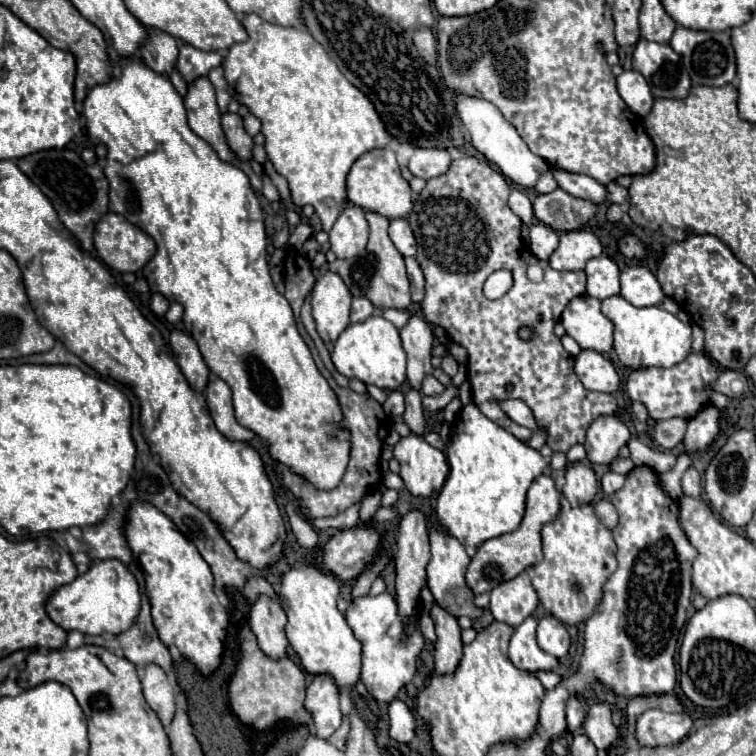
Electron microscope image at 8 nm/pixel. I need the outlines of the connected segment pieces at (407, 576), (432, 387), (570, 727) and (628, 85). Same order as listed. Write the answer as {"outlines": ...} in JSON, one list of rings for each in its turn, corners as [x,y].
{"outlines":[[[[413,509],[407,515],[403,515],[399,523],[399,533],[397,533],[397,603],[401,607],[401,615],[415,615],[415,607],[419,601],[419,591],[427,583],[425,579],[425,567],[429,563],[429,533],[427,533],[427,523],[425,515],[421,509]]],[[[429,373],[429,375],[425,375],[425,379],[423,379],[423,383],[421,383],[421,393],[423,395],[439,395],[441,391],[445,391],[445,387]]],[[[571,697],[565,705],[565,713],[567,713],[567,731],[569,733],[577,731],[585,719],[585,707],[581,705],[581,701],[577,697]]],[[[623,71],[617,77],[617,91],[625,105],[639,117],[645,117],[653,107],[653,95],[649,91],[649,85],[645,83],[645,77],[639,71]]]]}

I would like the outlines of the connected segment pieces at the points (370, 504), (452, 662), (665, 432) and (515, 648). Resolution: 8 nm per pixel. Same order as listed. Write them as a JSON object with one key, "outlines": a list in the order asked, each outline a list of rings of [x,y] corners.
{"outlines":[[[[379,491],[369,493],[369,495],[367,495],[367,497],[361,501],[359,519],[361,519],[363,523],[367,523],[367,521],[373,517],[373,513],[379,509],[379,501],[381,501],[381,493],[379,493]]],[[[433,603],[431,607],[431,619],[435,623],[437,631],[437,643],[435,643],[435,673],[445,675],[453,673],[459,659],[461,659],[461,627],[453,615],[449,615],[443,607]]],[[[673,417],[673,419],[665,419],[665,421],[657,421],[655,423],[655,443],[659,447],[677,447],[683,441],[687,429],[687,421],[681,417]]],[[[527,617],[519,627],[515,627],[515,633],[509,641],[509,659],[517,669],[525,671],[554,671],[561,673],[561,664],[557,657],[541,651],[537,647],[535,639],[537,619]]]]}

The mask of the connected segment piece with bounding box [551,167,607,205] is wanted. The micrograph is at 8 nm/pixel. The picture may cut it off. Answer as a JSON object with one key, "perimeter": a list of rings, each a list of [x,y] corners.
{"perimeter":[[[551,169],[553,177],[557,179],[559,187],[565,189],[569,195],[577,197],[577,199],[585,199],[593,205],[601,205],[607,201],[607,189],[597,183],[595,179],[589,179],[587,175],[577,175],[577,173],[567,173],[561,169]]]}

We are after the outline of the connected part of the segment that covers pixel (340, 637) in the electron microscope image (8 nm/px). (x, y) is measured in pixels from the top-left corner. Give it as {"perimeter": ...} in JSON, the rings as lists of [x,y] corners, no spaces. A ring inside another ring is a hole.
{"perimeter":[[[311,559],[291,565],[281,577],[279,603],[287,613],[287,639],[301,659],[305,671],[319,675],[329,673],[337,679],[339,689],[353,687],[361,673],[361,643],[357,643],[343,613],[337,609],[339,579],[333,573],[323,573]]]}

